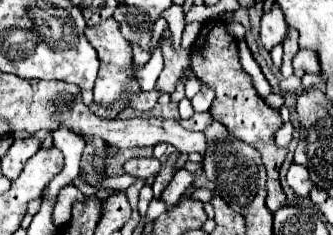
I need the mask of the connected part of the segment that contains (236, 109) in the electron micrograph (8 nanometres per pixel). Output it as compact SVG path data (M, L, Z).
M210 17L202 23L202 31L198 35L198 39L192 45L192 71L194 75L206 83L210 89L214 89L216 97L212 101L210 107L210 115L224 123L228 127L228 131L232 131L238 139L246 141L248 145L256 147L262 153L262 163L268 171L268 197L266 197L266 207L274 213L280 207L286 205L286 195L280 187L280 179L278 179L278 171L280 165L288 153L286 147L276 147L274 143L274 133L282 127L282 117L278 113L278 109L272 109L266 105L266 101L256 93L250 75L242 69L240 61L238 61L238 45L236 39L232 35L228 35L226 31L226 23L220 17Z

